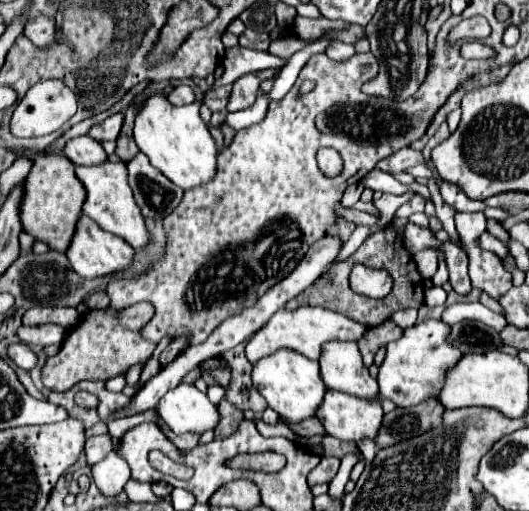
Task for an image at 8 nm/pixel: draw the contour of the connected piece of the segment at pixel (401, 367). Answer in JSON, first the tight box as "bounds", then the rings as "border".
{"bounds":[378,319,462,407],"border":[[[426,319],[422,323],[404,329],[402,337],[388,343],[386,359],[378,373],[380,395],[394,401],[398,407],[412,407],[430,397],[436,397],[444,375],[460,361],[462,353],[448,341],[448,327],[438,319]]]}

